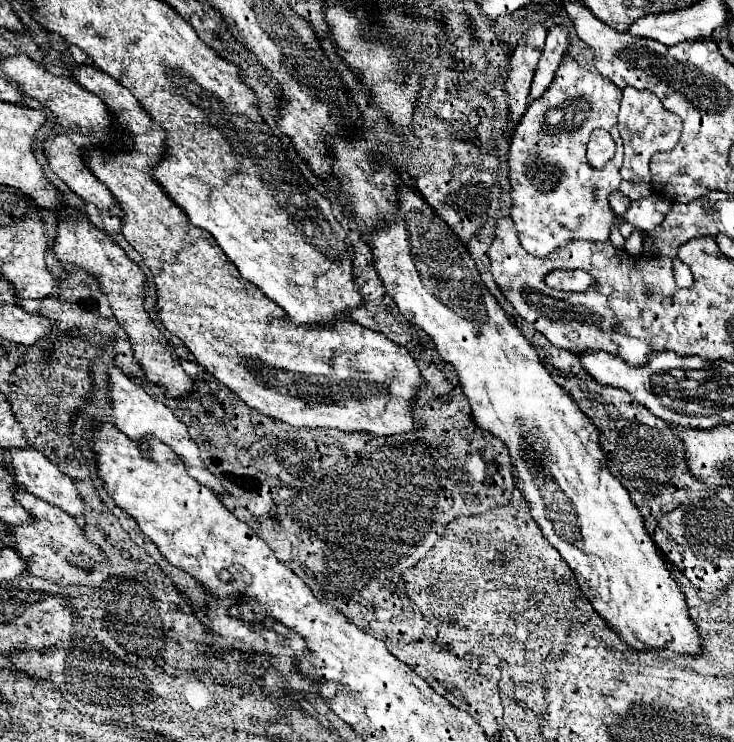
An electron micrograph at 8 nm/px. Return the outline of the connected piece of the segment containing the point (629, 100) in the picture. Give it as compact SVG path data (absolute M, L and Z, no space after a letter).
M625 88L617 128L623 138L623 146L625 146L625 160L623 160L623 168L621 168L623 180L649 184L651 182L651 176L649 176L651 156L659 150L671 150L679 142L679 134L681 134L683 126L675 114L671 114L663 108L663 104L659 102L659 98L653 92Z

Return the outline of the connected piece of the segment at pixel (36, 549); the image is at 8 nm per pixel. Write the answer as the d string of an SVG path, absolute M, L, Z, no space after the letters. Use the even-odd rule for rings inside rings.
M19 489L15 500L27 512L31 512L35 520L23 526L7 524L3 542L19 556L27 556L29 566L25 574L31 574L29 578L47 578L47 582L59 582L59 586L79 586L79 590L91 590L91 586L103 586L103 582L107 582L107 574L111 574L111 566L107 566L107 554L83 538L83 532L73 516L43 502L25 489ZM61 536L65 536L69 542L61 542Z

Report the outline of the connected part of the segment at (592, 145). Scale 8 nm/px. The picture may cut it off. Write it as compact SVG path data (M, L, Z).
M593 130L591 140L587 144L587 160L593 168L603 168L607 164L607 156L615 152L615 146L611 142L611 134L607 130Z

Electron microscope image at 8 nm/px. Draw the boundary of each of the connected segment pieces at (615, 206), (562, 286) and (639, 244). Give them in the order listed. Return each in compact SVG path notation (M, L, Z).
M615 192L615 194L611 194L611 198L609 198L609 206L611 206L611 210L615 212L615 214L623 214L627 208L629 208L629 200L621 194L621 192Z
M551 270L545 278L547 286L557 290L571 290L571 292L583 292L593 286L591 274L583 270Z
M635 228L635 232L627 238L627 252L631 252L631 256L637 256L643 252L643 238L641 238L641 230Z

